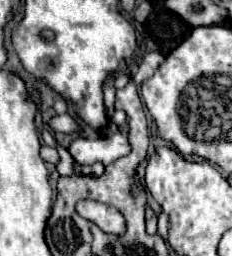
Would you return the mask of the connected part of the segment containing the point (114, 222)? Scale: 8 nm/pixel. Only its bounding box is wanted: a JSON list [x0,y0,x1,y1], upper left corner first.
[75,201,127,235]

